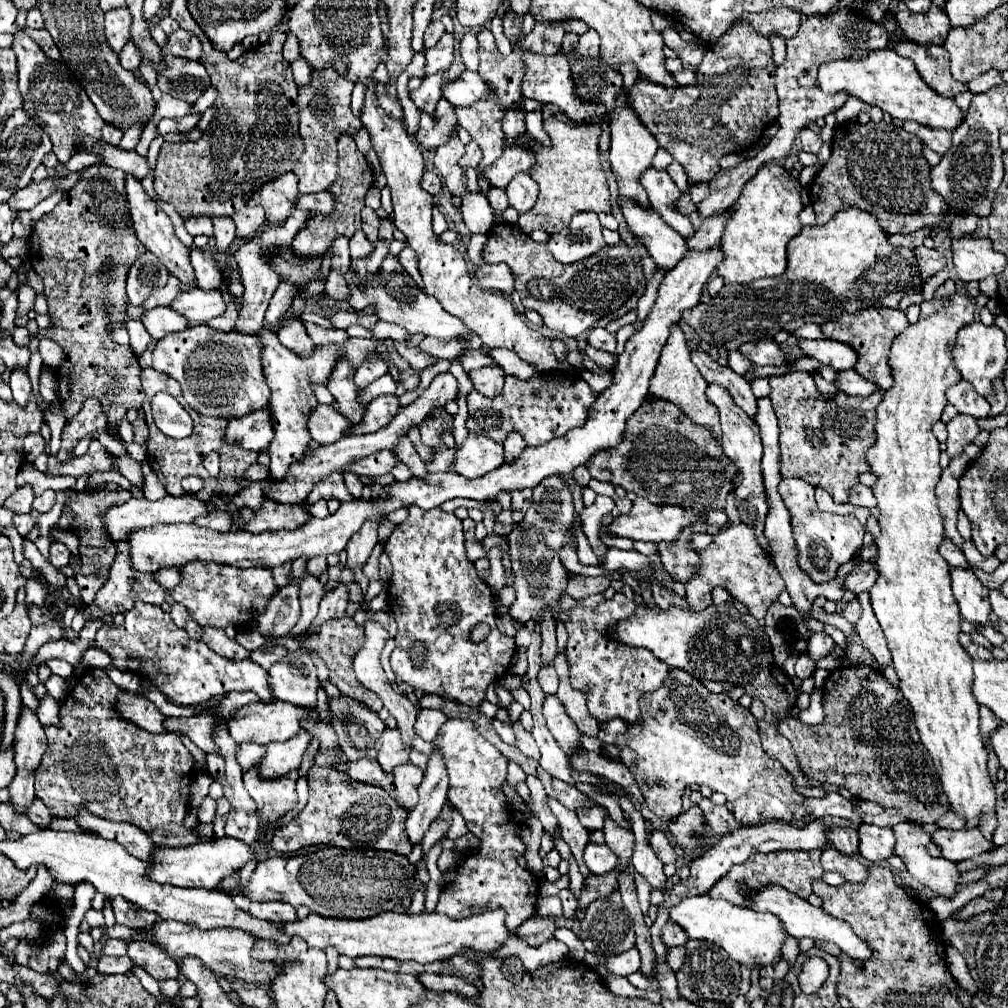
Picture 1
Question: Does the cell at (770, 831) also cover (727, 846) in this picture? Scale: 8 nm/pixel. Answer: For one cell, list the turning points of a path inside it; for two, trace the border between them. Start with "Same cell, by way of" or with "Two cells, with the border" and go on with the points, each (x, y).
Same cell, by way of (754, 834)

